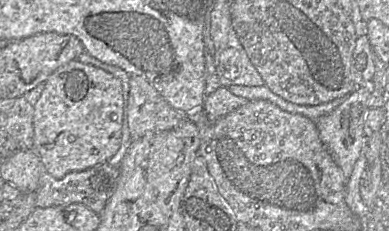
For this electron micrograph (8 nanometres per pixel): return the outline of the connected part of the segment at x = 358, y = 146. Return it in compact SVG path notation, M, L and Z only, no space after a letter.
M358 85L331 113L321 116L314 122L322 143L343 173L345 186L363 149L363 126L368 111L366 102L371 91L370 85Z

